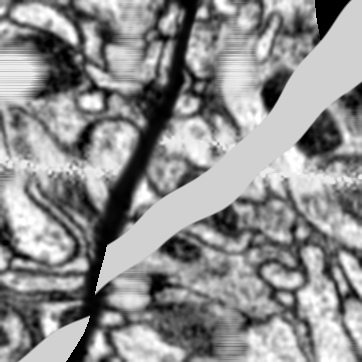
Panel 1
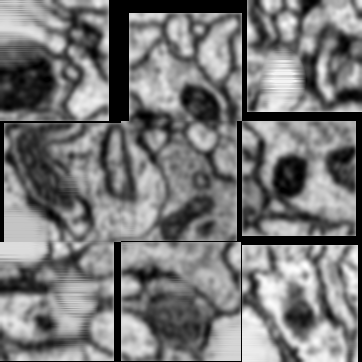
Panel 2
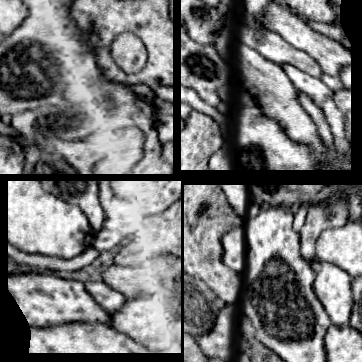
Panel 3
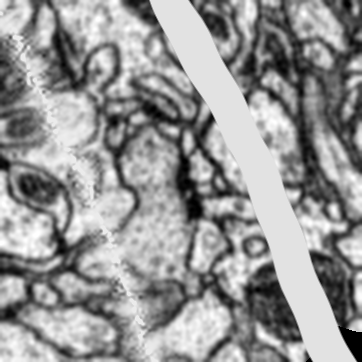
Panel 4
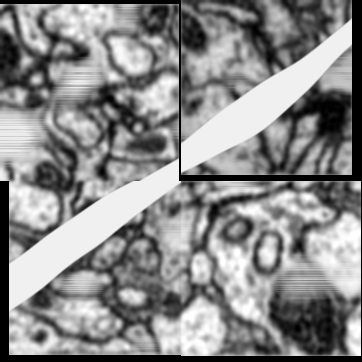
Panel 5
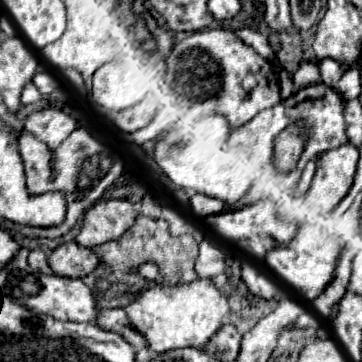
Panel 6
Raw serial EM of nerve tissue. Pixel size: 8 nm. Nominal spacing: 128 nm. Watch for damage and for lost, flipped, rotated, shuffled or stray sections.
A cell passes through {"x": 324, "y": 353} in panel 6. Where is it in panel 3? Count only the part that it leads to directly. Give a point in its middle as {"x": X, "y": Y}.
{"x": 347, "y": 351}

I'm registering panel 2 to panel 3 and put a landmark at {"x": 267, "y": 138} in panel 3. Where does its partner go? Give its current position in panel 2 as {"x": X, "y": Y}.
{"x": 292, "y": 156}

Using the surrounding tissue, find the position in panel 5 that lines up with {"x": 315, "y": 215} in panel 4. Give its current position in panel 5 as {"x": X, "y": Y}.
{"x": 300, "y": 216}

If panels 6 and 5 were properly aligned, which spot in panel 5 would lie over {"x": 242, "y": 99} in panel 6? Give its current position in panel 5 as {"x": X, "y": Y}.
{"x": 232, "y": 71}

